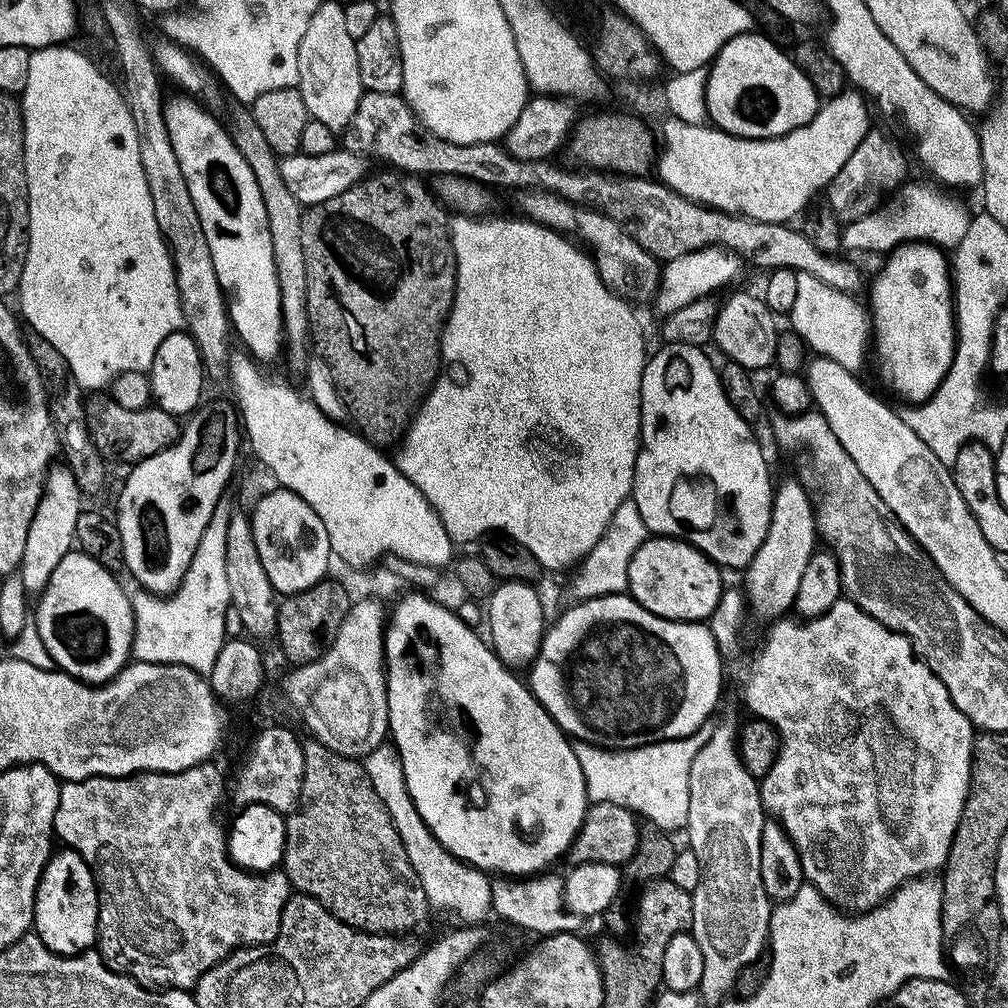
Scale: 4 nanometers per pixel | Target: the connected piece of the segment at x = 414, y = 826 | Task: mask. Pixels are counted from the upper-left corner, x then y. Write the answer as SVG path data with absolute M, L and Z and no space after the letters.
M391 743L380 744L362 763L372 783L372 789L386 806L398 834L402 838L402 846L406 846L406 854L410 858L410 866L418 874L418 882L422 882L422 890L426 890L426 898L433 909L441 908L444 912L453 912L460 922L480 922L484 915L492 912L491 879L489 873L471 868L454 858L430 834L426 822L418 814L410 794L406 790L406 778L402 770L400 756Z

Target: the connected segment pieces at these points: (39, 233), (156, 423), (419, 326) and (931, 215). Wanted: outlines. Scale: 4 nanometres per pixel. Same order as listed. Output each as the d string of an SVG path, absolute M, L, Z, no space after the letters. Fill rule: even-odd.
M51 44L48 48L37 48L29 51L29 70L27 71L26 84L22 93L22 107L24 109L24 173L26 174L26 190L28 191L28 255L24 258L24 269L20 275L20 287L18 289L20 308L18 307L18 312L22 317L23 323L31 331L37 332L42 338L46 338L46 342L50 342L50 346L54 346L54 350L58 350L58 354L62 354L62 358L66 358L66 362L72 371L72 376L77 380L81 388L85 390L91 390L91 388L107 389L112 381L122 375L123 372L147 373L154 362L154 354L158 354L158 346L162 346L162 338L166 338L166 334L183 329L185 320L183 308L180 305L178 286L176 285L176 271L172 265L172 254L168 251L168 244L164 241L164 236L158 230L158 218L154 218L154 202L150 202L150 186L146 186L146 170L142 170L142 154L138 150L138 130L134 126L134 118L128 109L128 101L124 99L119 87L112 88L111 82L96 69L96 64L90 57L83 56L76 48L68 47L72 46ZM64 156L68 156L68 180L64 180Z
M111 398L100 400L88 408L88 425L94 438L94 446L98 446L105 461L125 460L125 465L128 466L166 450L180 439L182 431L181 421L166 410L155 406L142 410L126 410Z
M384 170L377 176L365 175L350 190L338 194L334 198L326 198L326 202L305 207L302 212L302 255L306 258L306 302L308 303L308 330L311 343L318 351L319 359L330 370L332 384L344 403L347 415L352 416L361 436L377 446L395 445L407 432L412 423L414 413L421 401L427 396L432 384L442 367L441 333L452 307L453 293L456 290L456 261L452 255L450 239L450 216L441 206L431 191L428 192L419 184L421 181L412 174L401 174L396 170Z
M916 184L909 190L904 201L896 200L875 211L863 213L855 217L841 231L841 249L858 252L891 253L893 248L903 243L931 242L941 249L952 250L958 242L962 242L962 234L966 234L966 226L970 219L967 212L952 196L943 196L932 188L923 188Z

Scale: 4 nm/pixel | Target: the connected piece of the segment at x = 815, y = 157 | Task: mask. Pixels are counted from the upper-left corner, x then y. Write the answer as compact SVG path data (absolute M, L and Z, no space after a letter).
M855 90L842 91L837 96L827 97L809 124L798 126L785 136L776 136L773 140L747 140L732 136L729 132L721 132L715 126L691 124L669 117L662 126L656 174L660 182L673 192L696 204L703 204L705 208L767 224L788 224L795 221L792 219L815 198L819 188L820 191L827 189L838 170L846 166L850 154L858 150L858 142L862 142L862 138L866 138L870 131L867 107L869 105L861 93Z

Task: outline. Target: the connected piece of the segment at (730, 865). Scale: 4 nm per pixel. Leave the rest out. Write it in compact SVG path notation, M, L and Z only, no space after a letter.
M720 724L709 731L708 741L694 754L688 771L688 822L689 849L695 854L700 867L697 888L692 892L692 926L690 935L702 950L702 982L698 995L705 1005L719 1005L731 989L732 983L747 964L761 959L769 943L768 927L772 921L773 901L768 899L762 886L760 855L762 830L766 813L760 805L758 780L747 772L737 748L738 728L735 724Z

